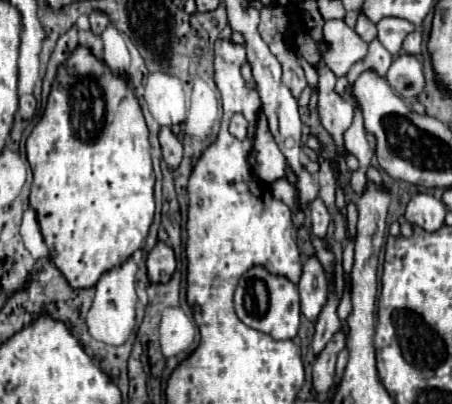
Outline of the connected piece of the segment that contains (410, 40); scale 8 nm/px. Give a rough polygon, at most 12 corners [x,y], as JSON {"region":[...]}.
{"region":[[421,31],[407,35],[403,49],[411,55],[421,53]]}

